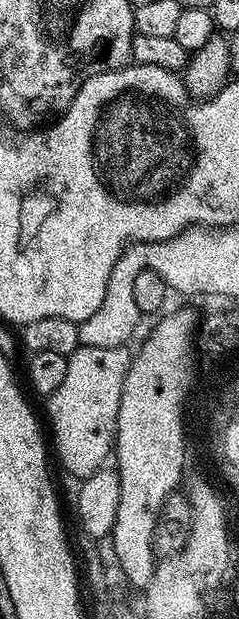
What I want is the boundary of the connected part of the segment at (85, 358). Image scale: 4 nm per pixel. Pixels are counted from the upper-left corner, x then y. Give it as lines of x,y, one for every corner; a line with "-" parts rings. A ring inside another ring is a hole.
80,345
72,355
67,356
65,381
61,381
61,385
46,400
47,419
51,422
51,435
55,438
54,454
55,451
59,454
64,469
76,475
76,480
82,481
94,474
108,462
112,454
117,409
121,405
121,385
125,383
125,373
133,358
132,352
127,350
126,346
97,349

